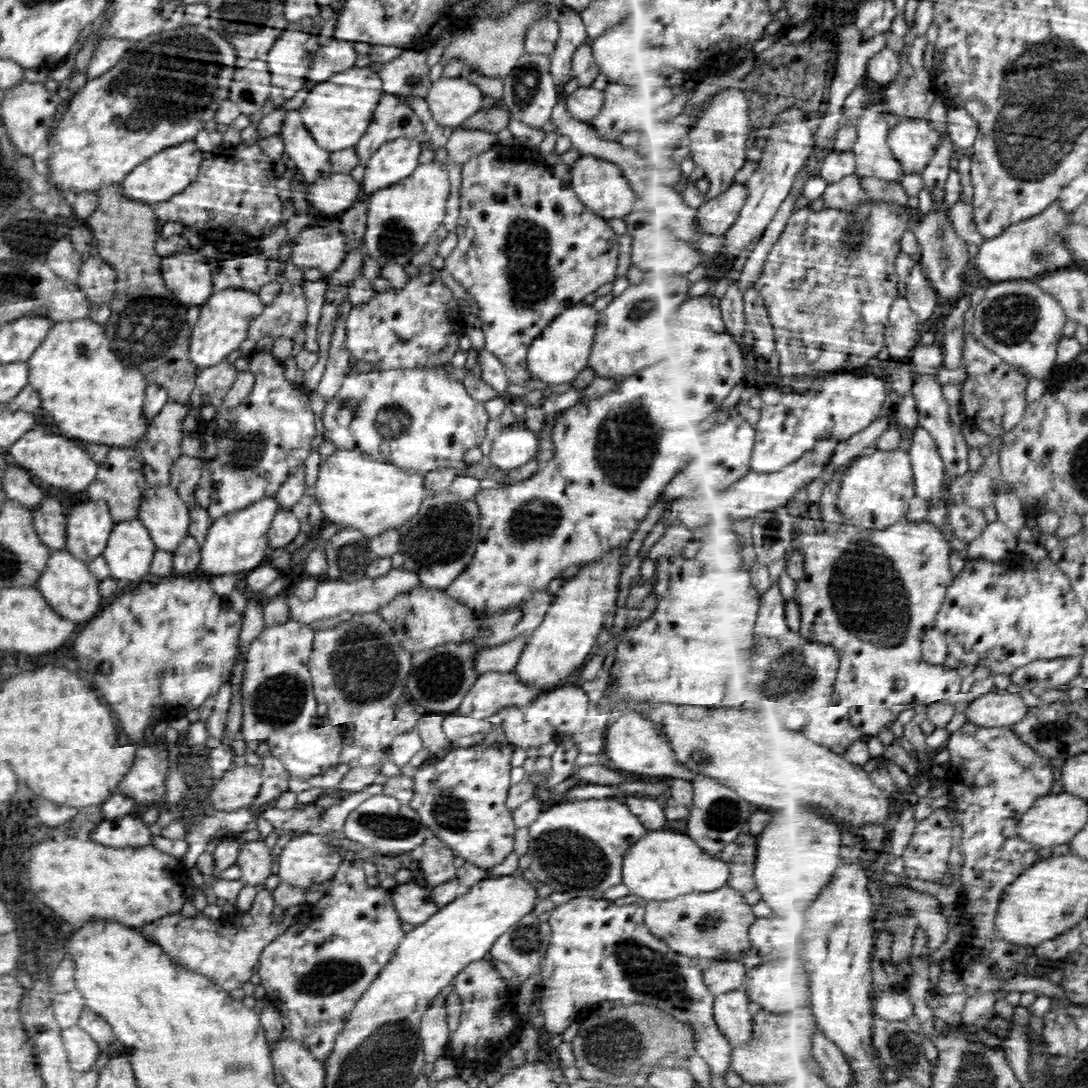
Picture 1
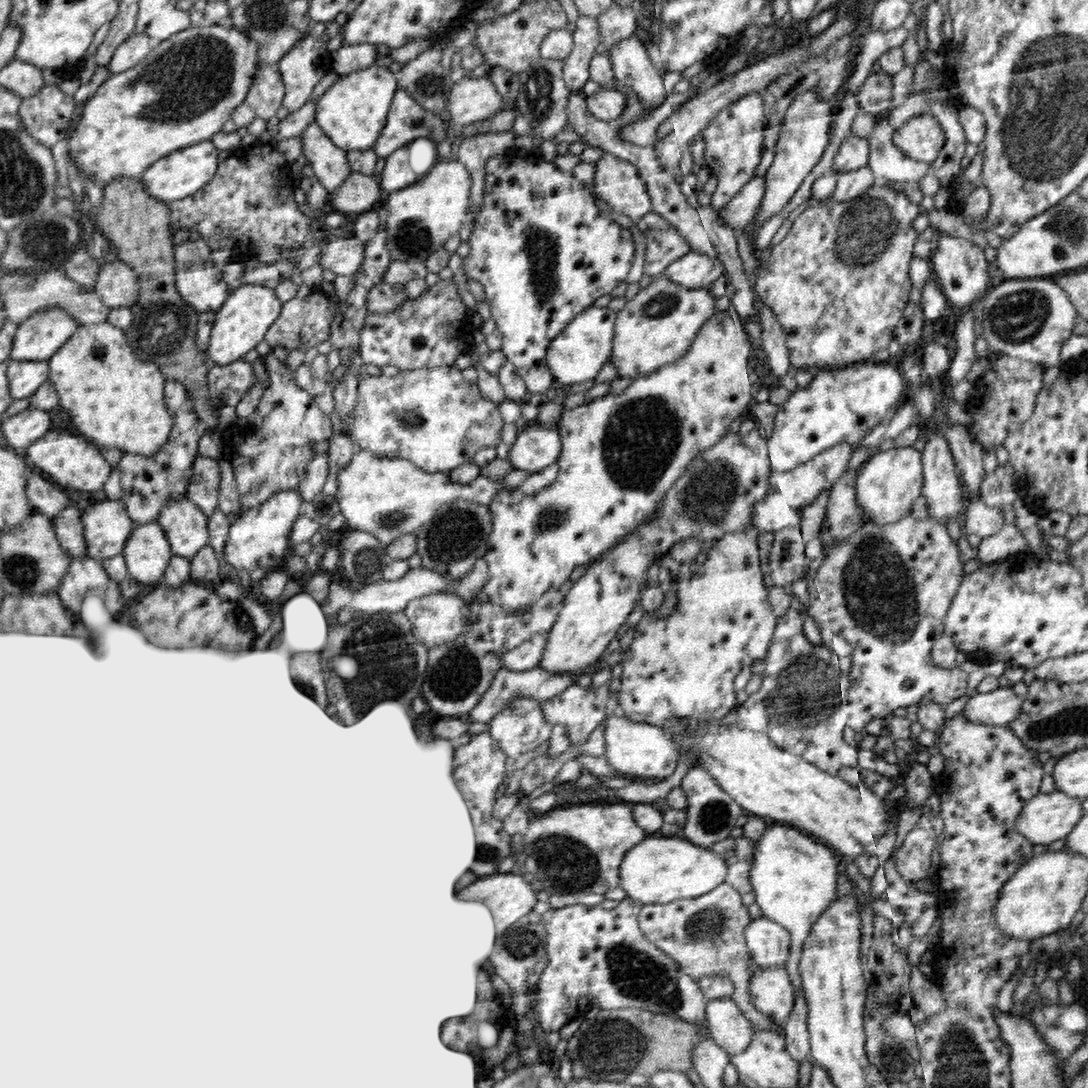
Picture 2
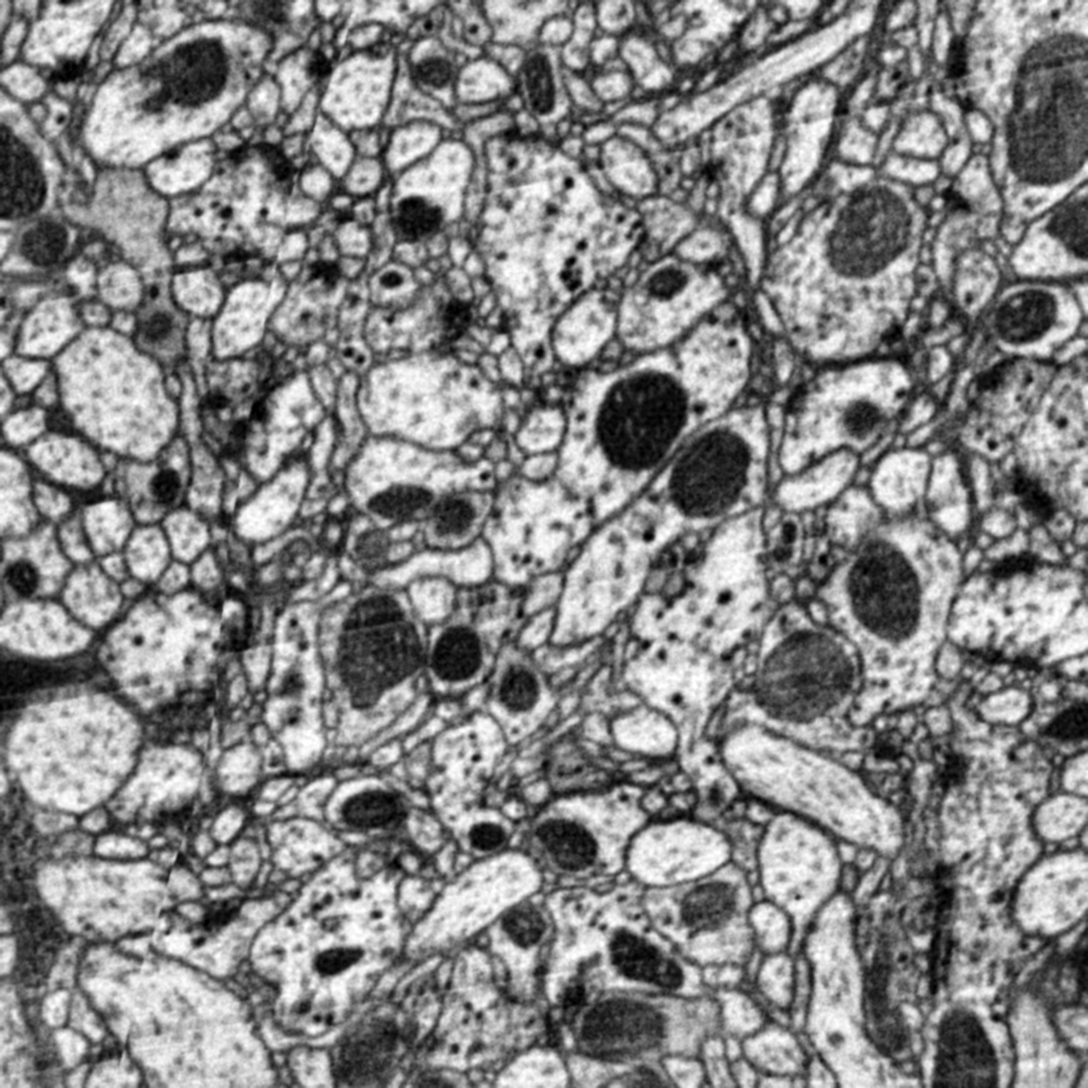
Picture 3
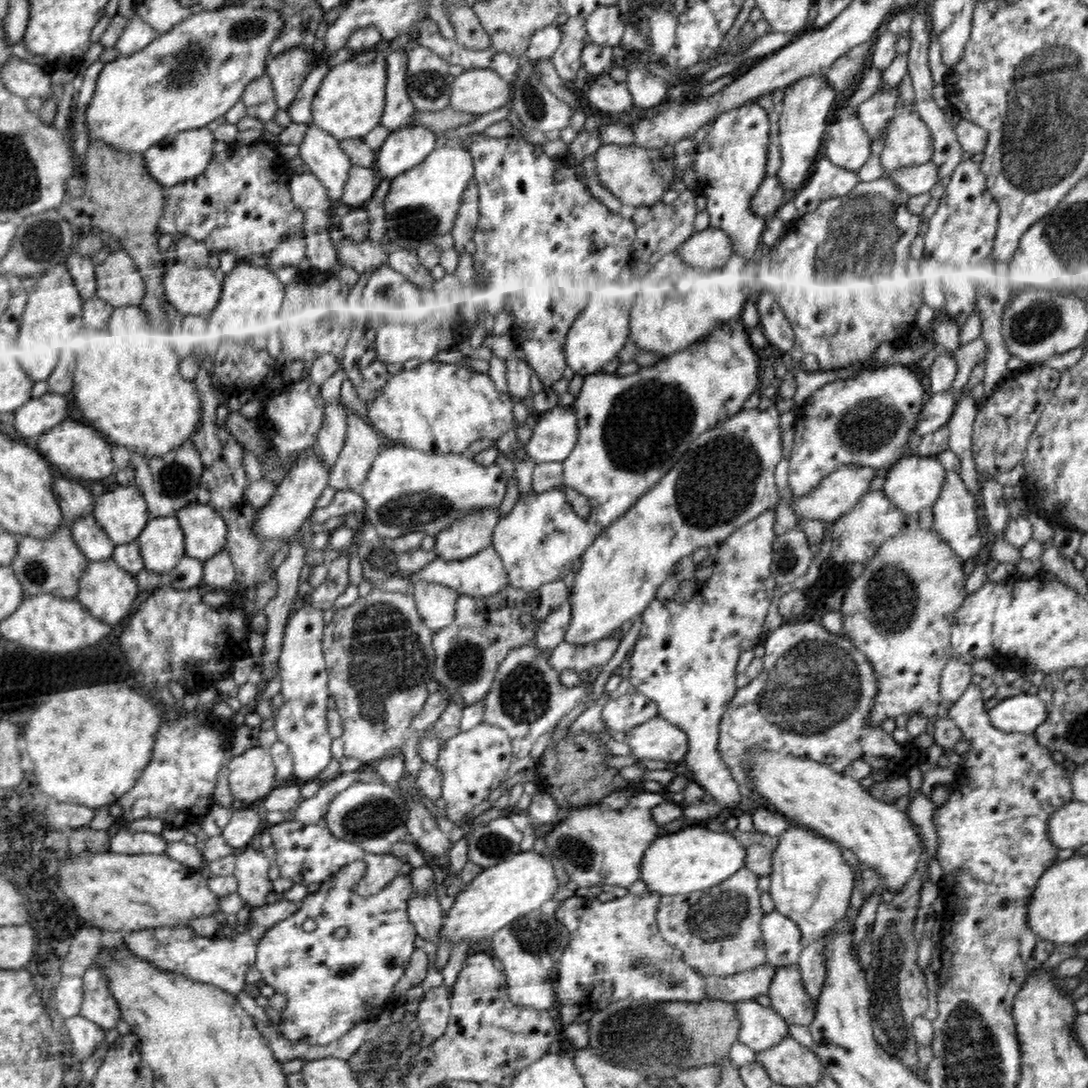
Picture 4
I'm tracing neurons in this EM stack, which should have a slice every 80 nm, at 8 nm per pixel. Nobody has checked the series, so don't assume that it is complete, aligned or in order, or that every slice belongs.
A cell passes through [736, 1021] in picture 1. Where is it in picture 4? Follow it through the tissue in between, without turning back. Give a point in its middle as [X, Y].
[760, 1027]

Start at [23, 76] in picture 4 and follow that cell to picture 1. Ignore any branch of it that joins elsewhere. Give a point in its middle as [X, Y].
[1, 73]

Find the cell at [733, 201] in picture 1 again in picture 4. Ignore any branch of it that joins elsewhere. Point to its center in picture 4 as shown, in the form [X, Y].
[770, 200]

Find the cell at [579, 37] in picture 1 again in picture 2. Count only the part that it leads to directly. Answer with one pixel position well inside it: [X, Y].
[576, 68]

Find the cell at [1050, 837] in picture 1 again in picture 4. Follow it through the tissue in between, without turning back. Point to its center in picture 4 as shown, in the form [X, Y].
[1076, 824]

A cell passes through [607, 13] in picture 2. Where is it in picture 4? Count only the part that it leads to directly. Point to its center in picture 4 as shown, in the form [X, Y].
[606, 25]

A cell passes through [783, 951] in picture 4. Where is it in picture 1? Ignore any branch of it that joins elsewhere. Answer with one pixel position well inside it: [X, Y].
[774, 938]

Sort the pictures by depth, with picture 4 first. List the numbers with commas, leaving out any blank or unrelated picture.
4, 3, 2, 1

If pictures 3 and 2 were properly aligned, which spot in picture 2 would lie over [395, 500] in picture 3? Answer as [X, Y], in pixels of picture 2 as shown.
[396, 519]

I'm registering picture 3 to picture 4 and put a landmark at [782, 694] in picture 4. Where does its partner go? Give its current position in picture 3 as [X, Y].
[776, 686]

